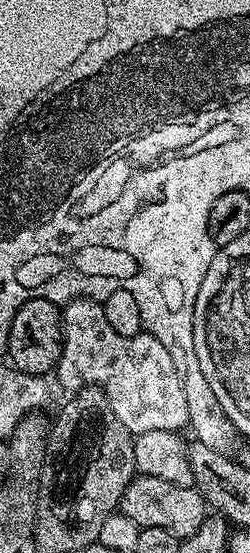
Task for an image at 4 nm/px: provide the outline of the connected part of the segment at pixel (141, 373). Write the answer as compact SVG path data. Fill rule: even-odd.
M77 298L67 301L63 305L60 317L60 334L62 347L60 360L56 363L54 376L60 379L60 384L65 388L65 393L75 394L82 388L95 386L108 395L110 410L126 426L126 430L133 434L139 434L146 430L170 430L180 432L187 425L188 410L186 408L186 390L182 390L182 382L178 378L178 370L174 370L174 358L151 334L144 336L123 336L116 332L114 325L108 321L104 313L103 303Z

